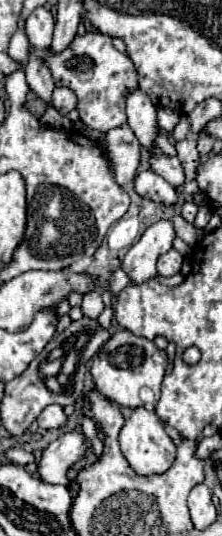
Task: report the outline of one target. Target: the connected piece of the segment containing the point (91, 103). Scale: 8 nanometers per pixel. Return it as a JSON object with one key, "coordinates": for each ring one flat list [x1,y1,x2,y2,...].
{"coordinates":[[88,31,84,37,76,35,64,53,48,55,46,63,52,71,56,87,68,87,78,97,80,121,96,131,110,131,126,125,126,97,138,85,138,73,128,55,114,49,112,39,98,31]]}

